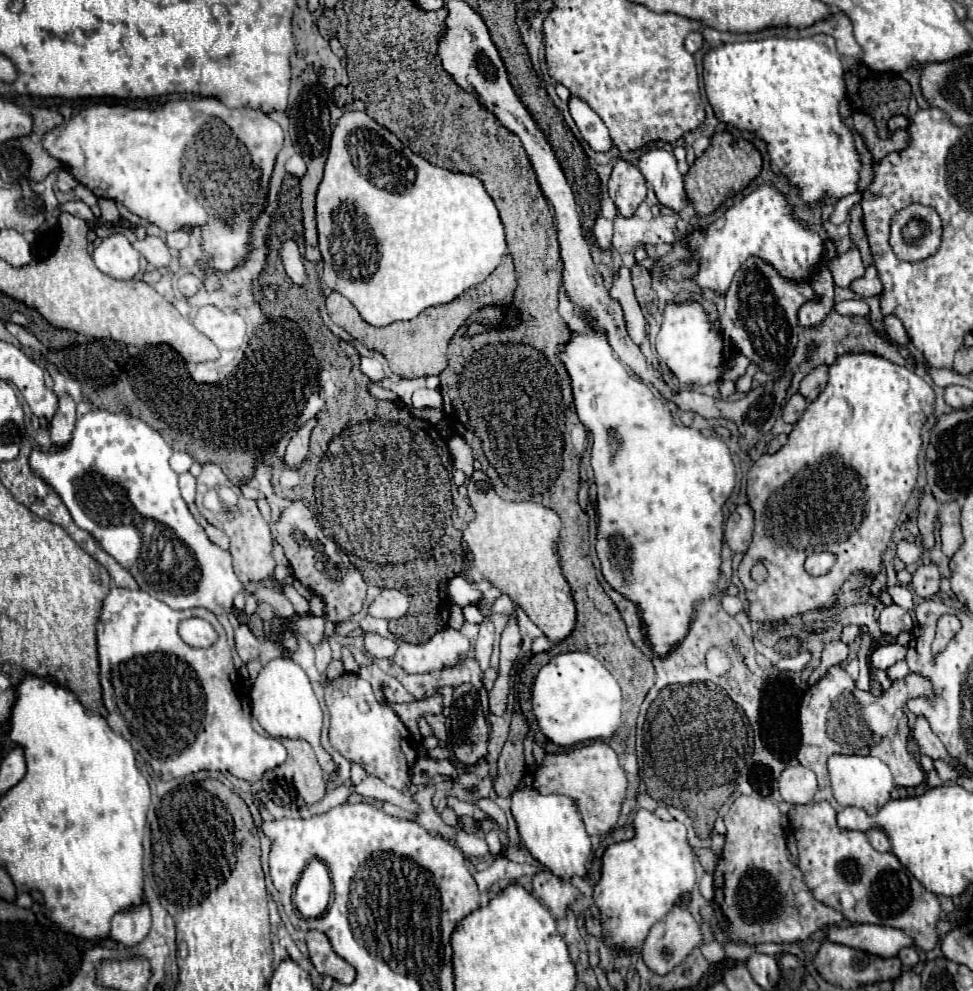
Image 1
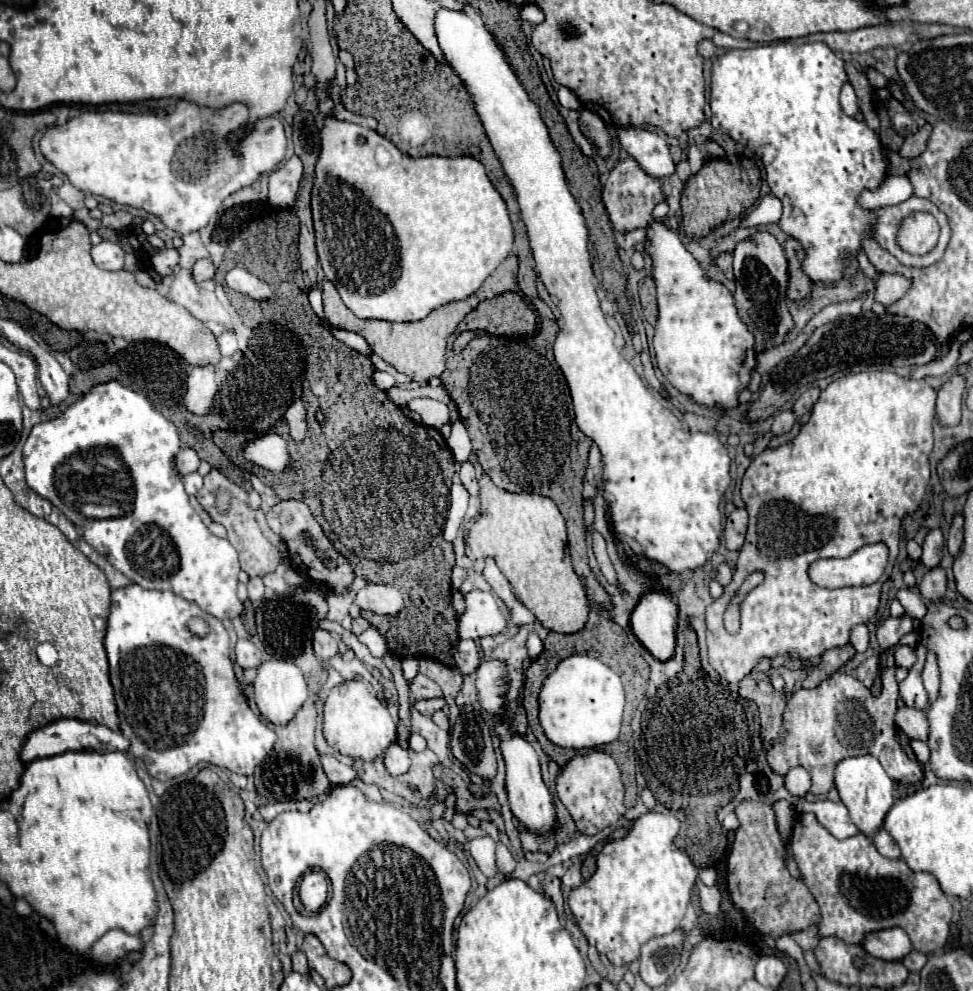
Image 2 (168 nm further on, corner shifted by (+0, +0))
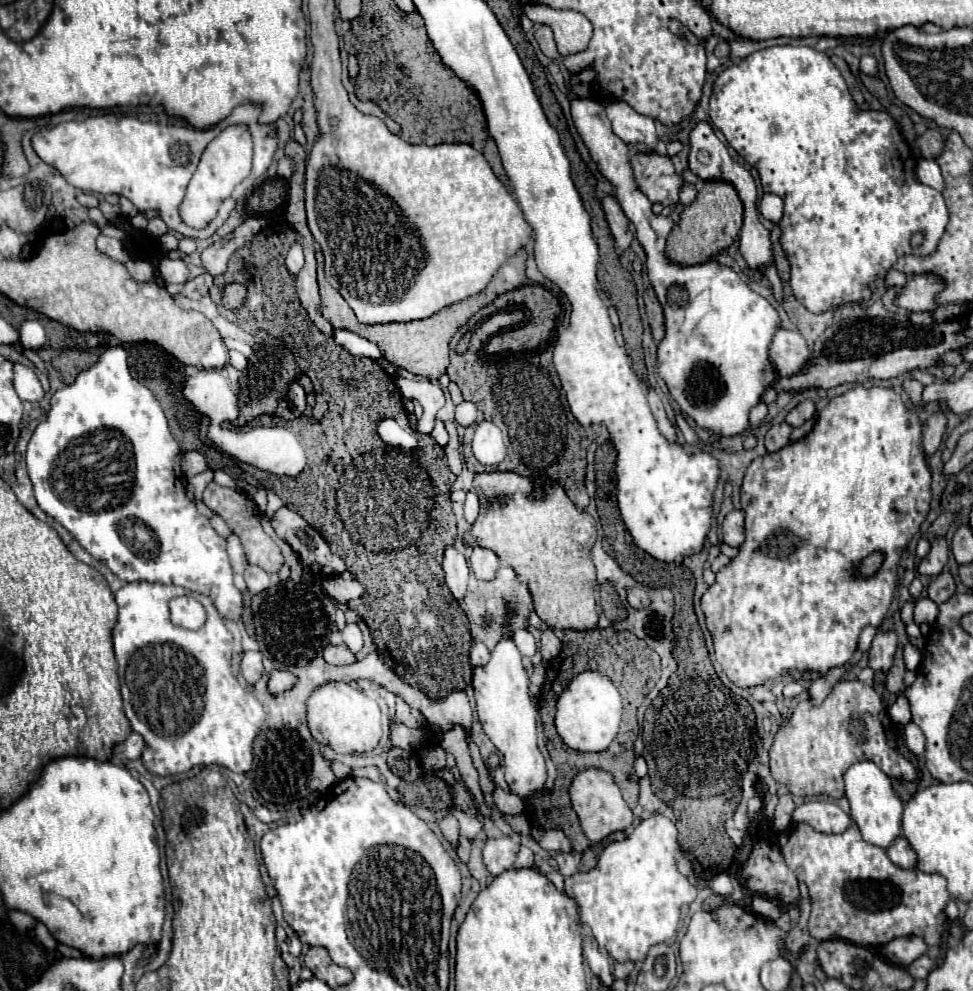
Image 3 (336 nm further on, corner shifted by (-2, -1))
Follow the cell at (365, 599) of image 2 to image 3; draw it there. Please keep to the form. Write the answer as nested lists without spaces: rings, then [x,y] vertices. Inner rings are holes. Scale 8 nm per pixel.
[[[343,574],[325,578],[325,580],[323,580],[323,590],[325,590],[333,600],[337,600],[339,604],[347,604],[349,600],[359,598],[359,596],[363,594],[363,586],[361,586],[357,580],[351,580],[351,578],[343,576]]]

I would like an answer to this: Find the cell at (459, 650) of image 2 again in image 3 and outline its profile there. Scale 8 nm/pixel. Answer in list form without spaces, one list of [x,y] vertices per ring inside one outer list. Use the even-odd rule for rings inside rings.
[[[473,642],[469,656],[471,656],[471,664],[473,666],[485,666],[489,662],[491,652],[487,650],[487,646],[483,642]]]

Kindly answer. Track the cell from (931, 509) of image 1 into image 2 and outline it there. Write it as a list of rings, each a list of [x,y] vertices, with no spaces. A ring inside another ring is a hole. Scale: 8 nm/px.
[[[931,529],[923,541],[923,555],[921,561],[925,567],[937,567],[943,555],[943,533],[941,529]]]

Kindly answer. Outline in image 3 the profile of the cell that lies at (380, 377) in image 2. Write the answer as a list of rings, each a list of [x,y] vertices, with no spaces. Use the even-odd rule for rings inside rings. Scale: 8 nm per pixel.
[[[397,378],[395,384],[399,386],[403,398],[409,400],[419,400],[423,406],[423,418],[419,420],[417,430],[421,434],[431,434],[433,430],[433,422],[437,412],[443,408],[445,404],[445,392],[441,390],[441,386],[437,382],[431,382],[427,378],[421,380],[407,380],[407,378]]]

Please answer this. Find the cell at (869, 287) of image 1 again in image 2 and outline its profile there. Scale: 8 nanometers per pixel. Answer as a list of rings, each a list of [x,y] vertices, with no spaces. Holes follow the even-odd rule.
[[[881,273],[875,279],[875,301],[883,303],[883,305],[891,305],[895,303],[899,297],[903,297],[903,293],[909,289],[909,281],[899,277],[899,275],[885,275]]]

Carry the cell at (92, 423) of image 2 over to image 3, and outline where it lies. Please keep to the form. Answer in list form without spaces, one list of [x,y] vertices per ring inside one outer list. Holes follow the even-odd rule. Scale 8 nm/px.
[[[115,346],[105,349],[91,368],[77,374],[73,384],[63,386],[61,390],[57,390],[51,396],[51,410],[47,412],[47,418],[43,422],[39,422],[39,426],[35,428],[35,432],[27,444],[27,472],[33,482],[39,508],[47,516],[57,520],[65,530],[69,530],[69,534],[81,544],[81,548],[85,548],[89,554],[93,554],[93,558],[97,558],[101,564],[107,564],[107,568],[123,582],[157,582],[157,584],[185,586],[191,592],[199,592],[199,594],[213,598],[213,602],[223,618],[241,620],[243,600],[241,600],[241,592],[233,586],[233,570],[229,564],[229,556],[225,552],[225,540],[211,528],[209,518],[205,518],[197,512],[195,502],[185,496],[185,484],[183,484],[183,472],[181,472],[181,450],[169,432],[167,418],[165,418],[159,402],[155,400],[155,396],[151,394],[149,388],[145,388],[137,378],[131,376],[125,348]]]

